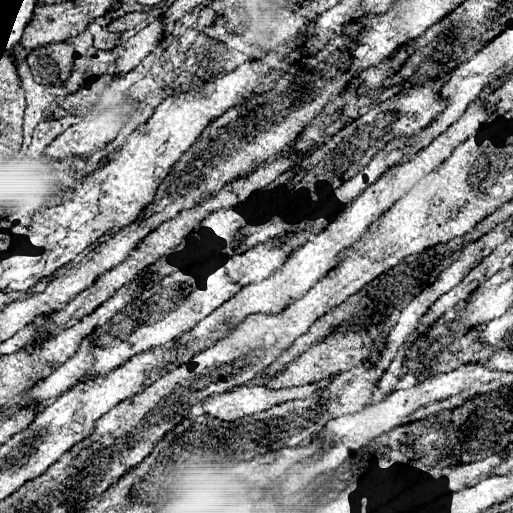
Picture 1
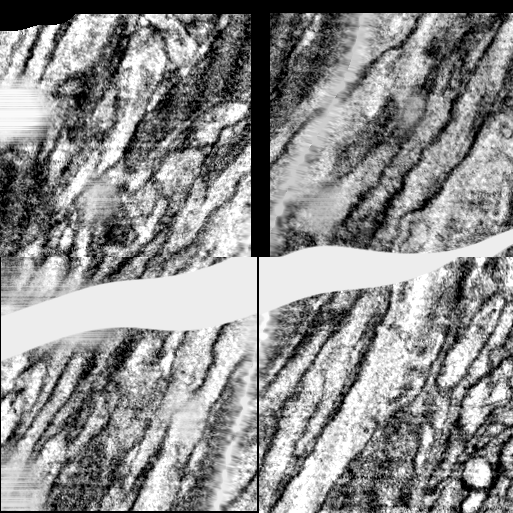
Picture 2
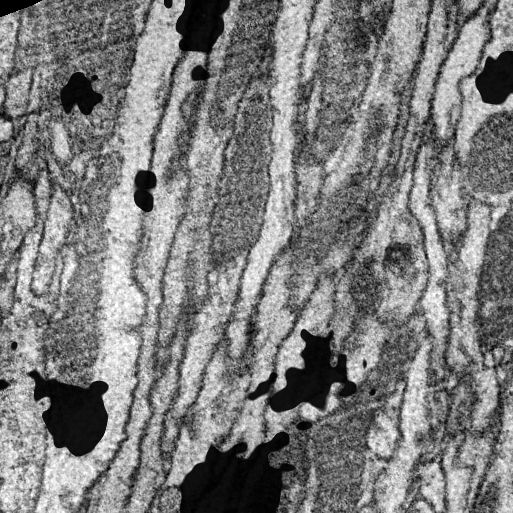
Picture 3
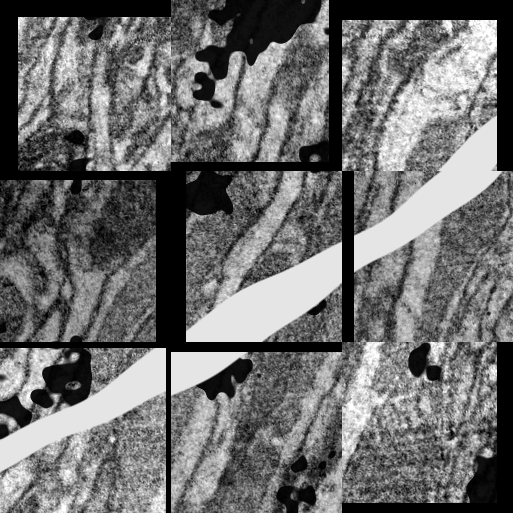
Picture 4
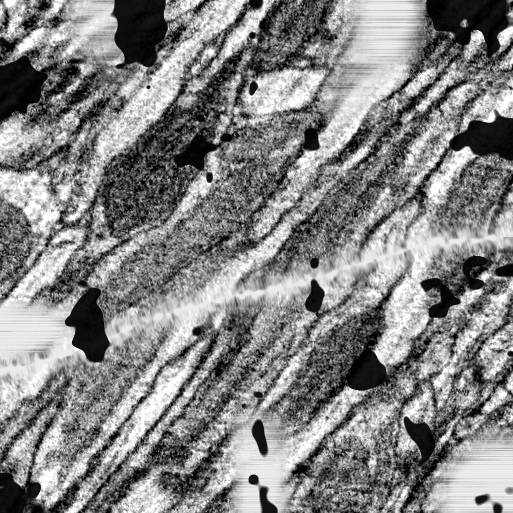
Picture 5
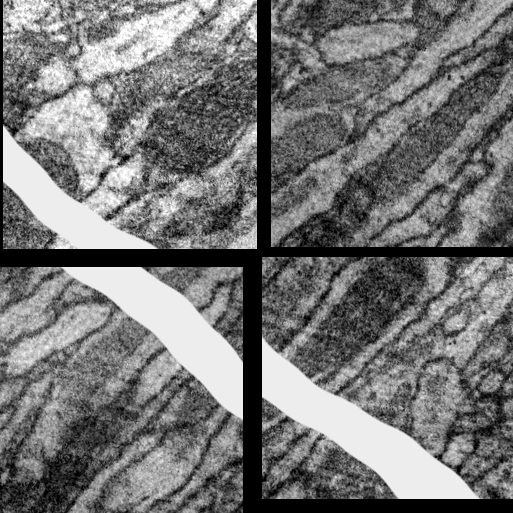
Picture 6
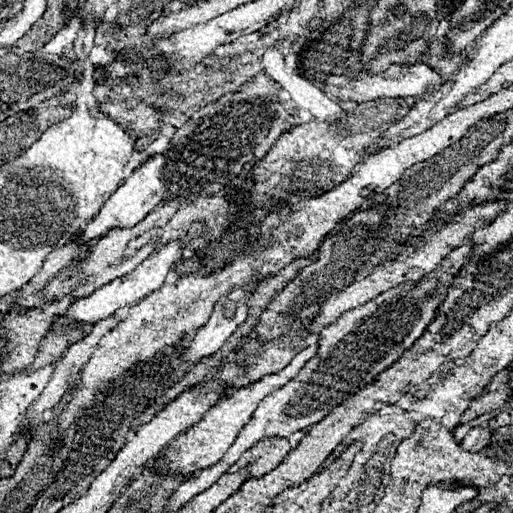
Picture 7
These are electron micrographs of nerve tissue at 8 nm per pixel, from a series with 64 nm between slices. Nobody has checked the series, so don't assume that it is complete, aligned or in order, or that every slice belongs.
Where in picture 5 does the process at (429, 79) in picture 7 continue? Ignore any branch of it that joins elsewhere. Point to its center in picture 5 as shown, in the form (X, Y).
(282, 90)

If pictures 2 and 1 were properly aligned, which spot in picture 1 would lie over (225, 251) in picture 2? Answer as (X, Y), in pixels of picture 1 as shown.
(277, 273)

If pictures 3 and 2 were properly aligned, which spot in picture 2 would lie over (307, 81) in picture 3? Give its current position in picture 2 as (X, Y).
(165, 438)

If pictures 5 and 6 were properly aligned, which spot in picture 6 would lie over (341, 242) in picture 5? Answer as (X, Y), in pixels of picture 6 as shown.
(396, 199)

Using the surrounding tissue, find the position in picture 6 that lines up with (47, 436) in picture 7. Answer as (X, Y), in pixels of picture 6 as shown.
(23, 460)

